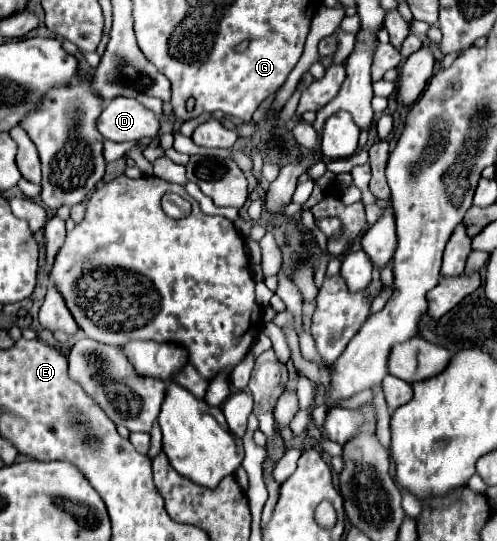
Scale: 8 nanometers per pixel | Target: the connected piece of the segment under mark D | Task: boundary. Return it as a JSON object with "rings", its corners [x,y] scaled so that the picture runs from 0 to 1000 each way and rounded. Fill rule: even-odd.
{"rings":[[[237,177],[205,203],[193,237],[213,259],[278,262],[286,255],[310,255],[322,226],[314,211],[290,200],[274,181]]]}

